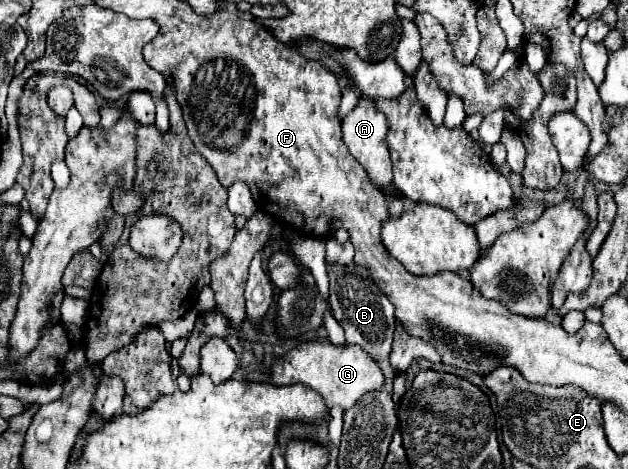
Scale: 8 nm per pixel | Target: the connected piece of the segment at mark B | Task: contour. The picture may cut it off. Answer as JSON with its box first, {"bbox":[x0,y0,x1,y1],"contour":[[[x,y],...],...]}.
{"bbox":[330,263,394,365],"contour":[[[354,263],[346,267],[334,267],[330,273],[330,305],[334,311],[334,317],[346,331],[346,343],[356,343],[376,363],[388,365],[390,345],[392,345],[392,333],[394,333],[394,305],[390,299],[378,289],[378,285],[372,281],[370,273],[364,267],[358,267]]]}

